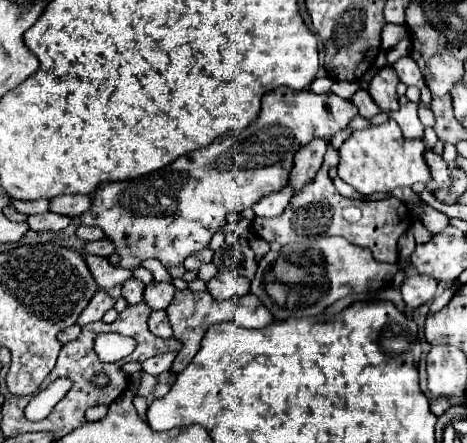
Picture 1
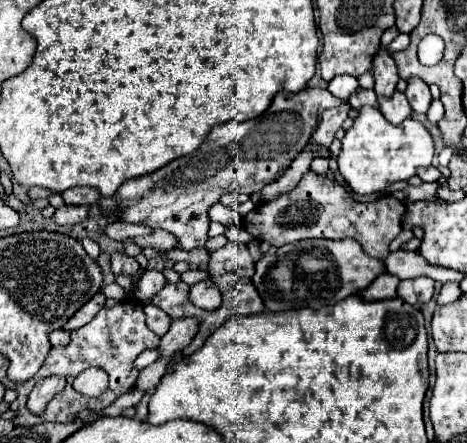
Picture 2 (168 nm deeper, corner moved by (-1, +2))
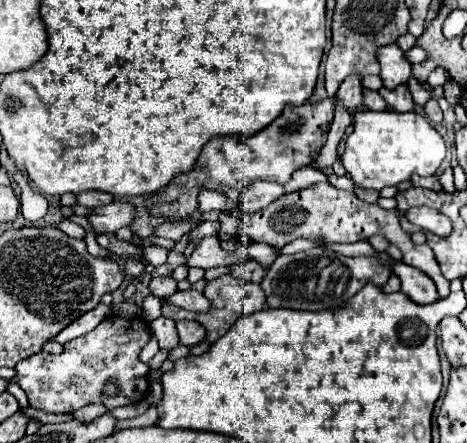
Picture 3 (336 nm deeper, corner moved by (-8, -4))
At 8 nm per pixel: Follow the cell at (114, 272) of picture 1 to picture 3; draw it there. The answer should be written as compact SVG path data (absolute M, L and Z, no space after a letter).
M62 219L62 221L58 223L58 229L62 229L64 233L68 233L70 237L78 237L78 239L84 239L84 229L82 229L80 225L76 225L74 221L70 221L70 219Z

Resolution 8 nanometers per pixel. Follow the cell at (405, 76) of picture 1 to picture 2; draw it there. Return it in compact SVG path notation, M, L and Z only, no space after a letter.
M411 77L407 81L407 91L405 91L411 107L415 113L425 113L429 103L431 103L431 93L425 81L421 81L419 77Z

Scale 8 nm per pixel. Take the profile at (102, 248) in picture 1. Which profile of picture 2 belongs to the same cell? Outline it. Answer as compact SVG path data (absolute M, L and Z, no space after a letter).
M155 229L155 231L149 233L149 235L135 237L133 243L137 243L141 249L143 249L143 247L153 247L153 249L157 249L157 251L167 253L169 249L175 247L177 241L175 241L175 237L173 237L171 233L167 233L167 231L163 231L163 229Z

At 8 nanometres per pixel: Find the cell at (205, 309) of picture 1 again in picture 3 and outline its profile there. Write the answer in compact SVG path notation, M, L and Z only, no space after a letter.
M222 275L218 279L212 279L208 281L206 289L204 289L204 297L210 299L212 303L212 309L210 311L204 311L204 313L194 313L194 311L184 311L184 309L178 309L178 307L172 307L170 303L164 303L162 305L162 315L164 317L170 317L170 319L194 319L198 321L200 325L204 325L206 329L206 339L210 343L214 343L218 337L222 337L238 317L242 315L248 315L248 313L254 313L254 311L260 311L262 309L262 303L264 303L264 291L260 289L260 285L254 285L254 283L244 283L240 279L236 279L234 275Z

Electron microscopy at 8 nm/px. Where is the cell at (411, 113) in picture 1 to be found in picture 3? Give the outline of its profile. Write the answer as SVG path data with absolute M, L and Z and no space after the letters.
M404 83L402 87L396 87L396 89L386 89L386 87L382 87L380 93L382 93L382 97L386 99L386 103L394 107L396 113L404 113L404 111L412 111L412 109L414 109L414 101L412 101L408 83Z

